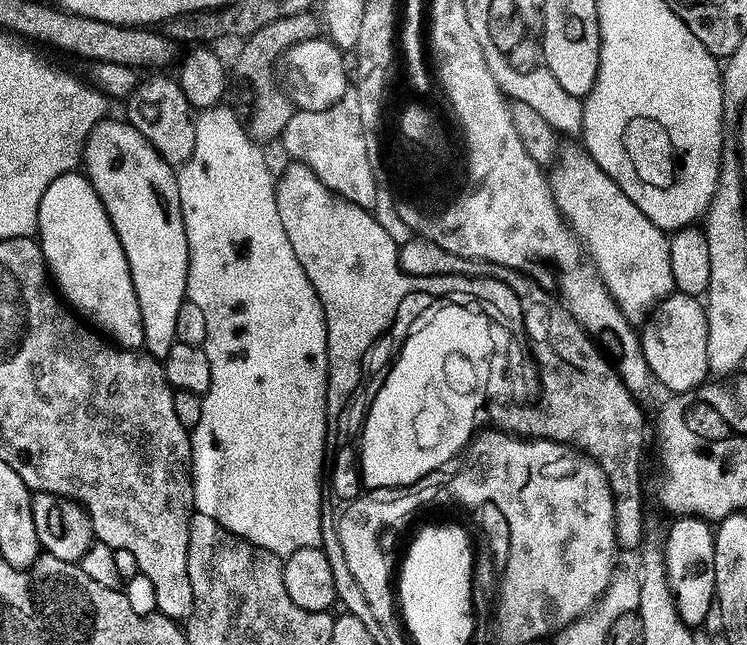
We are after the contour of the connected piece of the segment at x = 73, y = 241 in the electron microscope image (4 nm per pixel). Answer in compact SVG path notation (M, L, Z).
M73 170L54 178L46 186L46 194L42 194L36 226L44 262L59 295L109 341L129 350L143 349L142 310L138 310L130 266L122 242L118 242L118 234L87 175Z

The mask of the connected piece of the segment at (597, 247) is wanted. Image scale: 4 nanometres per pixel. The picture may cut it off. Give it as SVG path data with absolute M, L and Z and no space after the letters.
M579 143L568 144L565 148L563 145L551 168L554 202L569 228L584 245L588 259L604 279L614 302L627 320L647 320L652 309L674 291L669 237L664 229L654 226L654 222L650 222L650 218L646 218L646 214L642 214L626 194L622 194L614 178L610 178L610 174L606 174L606 170L602 170L602 166L598 166L598 162L594 162L592 155Z

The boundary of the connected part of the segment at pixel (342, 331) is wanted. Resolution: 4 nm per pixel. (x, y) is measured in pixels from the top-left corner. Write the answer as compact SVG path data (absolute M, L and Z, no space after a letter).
M289 163L284 173L279 173L276 180L276 201L278 202L278 218L282 218L282 226L286 229L286 238L290 238L290 246L294 246L294 254L298 254L298 262L302 262L302 270L306 270L306 278L310 278L310 286L318 294L322 302L322 310L326 318L326 346L328 347L328 376L356 376L360 372L360 352L372 344L372 336L388 324L388 316L396 312L396 304L400 297L410 293L413 288L437 292L500 292L500 309L506 316L522 316L520 299L510 286L506 286L491 274L479 276L411 276L400 268L398 245L378 226L375 215L369 209L358 206L354 202L344 200L341 196L321 181L302 163Z

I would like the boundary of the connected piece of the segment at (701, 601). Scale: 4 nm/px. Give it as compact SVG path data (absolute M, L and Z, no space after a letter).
M682 516L671 521L668 542L663 543L664 565L667 566L668 584L676 599L676 608L688 625L697 626L714 608L714 528L699 516Z

